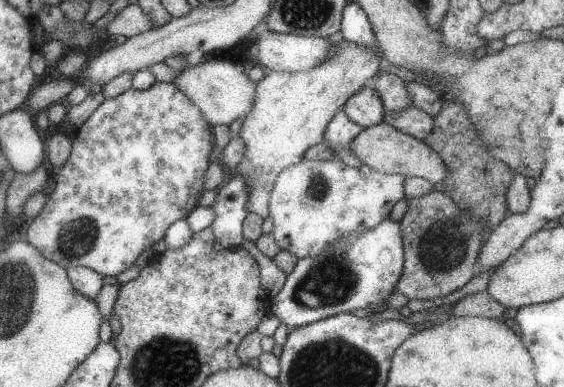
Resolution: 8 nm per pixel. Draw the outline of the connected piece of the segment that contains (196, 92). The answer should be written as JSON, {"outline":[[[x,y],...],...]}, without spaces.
{"outline":[[[203,57],[197,65],[190,65],[189,68],[180,70],[172,83],[202,111],[203,118],[207,120],[209,126],[229,125],[235,118],[243,120],[254,105],[253,84],[231,62],[213,60],[213,58],[205,60],[205,58],[207,57]]]}

